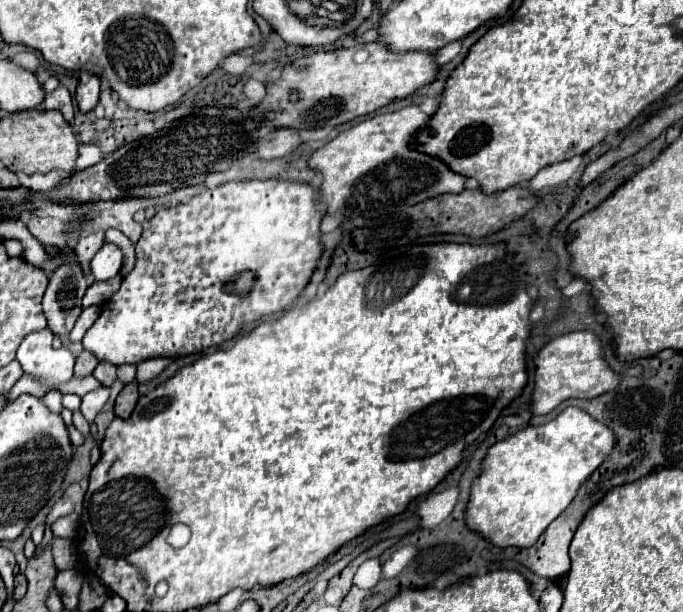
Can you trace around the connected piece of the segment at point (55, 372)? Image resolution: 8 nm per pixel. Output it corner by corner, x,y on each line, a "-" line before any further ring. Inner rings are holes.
49,328
27,334
17,350
17,360
23,366
23,372
35,374
47,390
55,390
57,384
71,380
75,366
75,356
69,348
63,346
55,350
51,346

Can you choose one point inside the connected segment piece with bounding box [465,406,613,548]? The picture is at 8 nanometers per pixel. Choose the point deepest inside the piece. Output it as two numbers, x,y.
527,480

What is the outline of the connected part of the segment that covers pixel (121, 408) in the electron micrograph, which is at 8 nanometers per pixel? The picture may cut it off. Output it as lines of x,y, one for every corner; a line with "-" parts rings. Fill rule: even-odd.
133,380
133,382
129,382
129,384
125,384
125,388
121,390
121,394
117,396
117,402
115,402
115,414
119,416
119,418
129,418
129,414
133,412
133,408
135,408
135,404
137,404
137,400
139,400
139,394
137,394
137,380

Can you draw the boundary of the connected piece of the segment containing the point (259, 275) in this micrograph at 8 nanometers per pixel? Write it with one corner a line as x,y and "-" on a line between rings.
249,180
249,182
227,182
223,186
217,186
213,190
205,190
197,196
193,196
189,202
173,206
173,208
163,208
159,210
143,228
143,234
135,246
137,260
135,268
123,278
121,288
101,306
101,314
95,320
95,324
87,330
83,336
83,346
85,350
93,352
99,362
111,362
115,366
121,364
139,364
143,360
149,360
153,356
187,356
187,354
199,354
207,348
219,346
231,338
237,336
239,328
257,322
263,316
281,312
285,306
289,306
307,286
315,264
321,256
321,244
319,244
319,224
323,220
323,212
319,210
317,204
319,192
311,188
309,184
299,184
299,182
285,182
285,180

